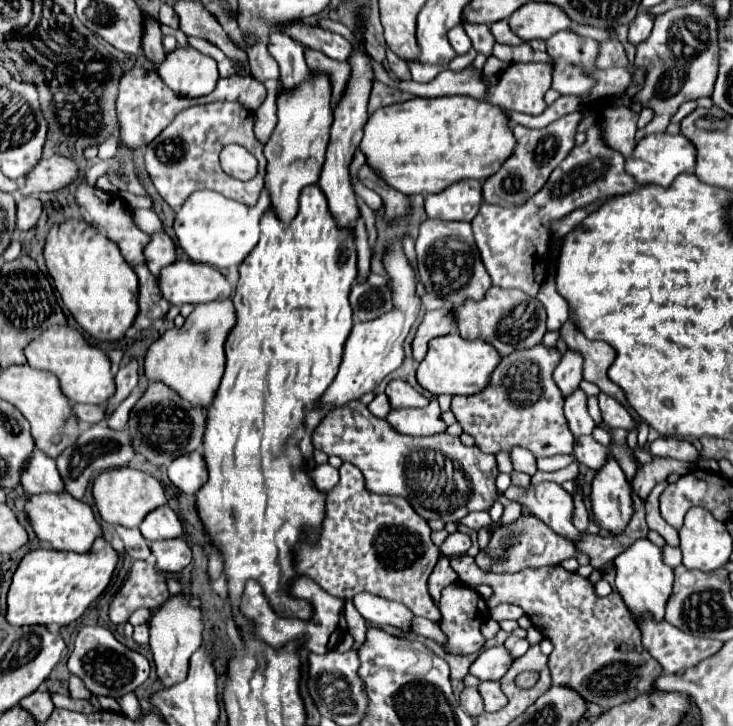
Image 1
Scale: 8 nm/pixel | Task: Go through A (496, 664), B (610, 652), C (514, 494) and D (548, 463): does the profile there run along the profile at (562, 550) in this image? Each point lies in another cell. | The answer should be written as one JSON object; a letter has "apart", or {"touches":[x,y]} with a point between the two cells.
{"A":"apart","B":{"touches":[511,572]},"C":{"touches":[552,528]},"D":"apart"}

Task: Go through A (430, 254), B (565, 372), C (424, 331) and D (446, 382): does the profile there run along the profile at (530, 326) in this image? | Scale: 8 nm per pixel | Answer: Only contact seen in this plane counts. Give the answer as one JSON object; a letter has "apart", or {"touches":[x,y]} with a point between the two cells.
{"A":{"touches":[474,298]},"B":"apart","C":{"touches":[455,320]},"D":{"touches":[479,339]}}

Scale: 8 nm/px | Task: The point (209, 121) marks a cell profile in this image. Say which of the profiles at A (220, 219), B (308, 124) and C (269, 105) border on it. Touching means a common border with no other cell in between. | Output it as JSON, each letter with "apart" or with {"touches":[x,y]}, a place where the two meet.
{"A":{"touches":[224,196]},"B":{"touches":[265,166]},"C":{"touches":[253,130]}}

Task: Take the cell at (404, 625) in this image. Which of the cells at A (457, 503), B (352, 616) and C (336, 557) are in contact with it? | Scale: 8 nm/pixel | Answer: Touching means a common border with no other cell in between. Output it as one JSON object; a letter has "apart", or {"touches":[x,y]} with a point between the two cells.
{"A":"apart","B":{"touches":[358,610]},"C":{"touches":[386,598]}}

